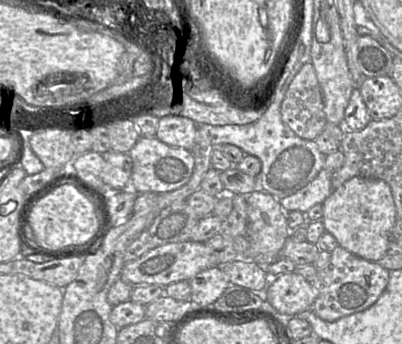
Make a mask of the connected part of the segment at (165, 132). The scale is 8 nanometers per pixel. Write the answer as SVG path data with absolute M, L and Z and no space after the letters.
M167 115L159 119L156 137L163 143L191 150L198 125L180 115Z

